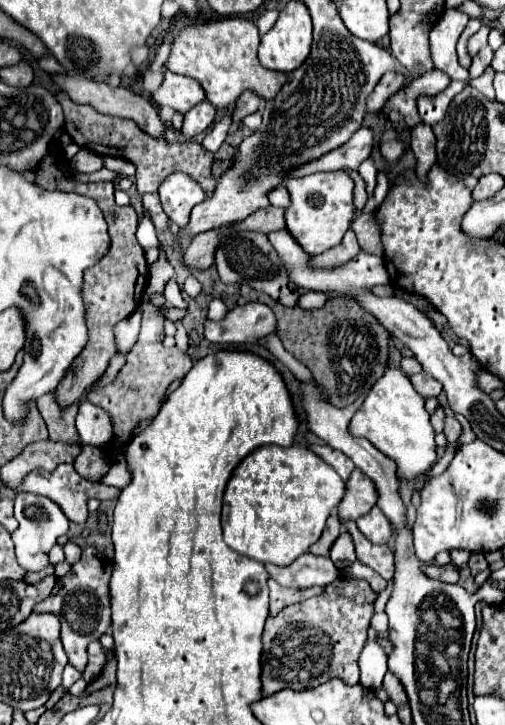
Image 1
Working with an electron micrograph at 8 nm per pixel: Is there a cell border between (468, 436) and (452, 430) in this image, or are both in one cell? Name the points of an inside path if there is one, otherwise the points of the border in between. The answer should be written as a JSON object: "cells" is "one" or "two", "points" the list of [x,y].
{"cells":"two","points":[[455,416],[462,427],[461,436],[458,438],[458,441],[456,443]]}

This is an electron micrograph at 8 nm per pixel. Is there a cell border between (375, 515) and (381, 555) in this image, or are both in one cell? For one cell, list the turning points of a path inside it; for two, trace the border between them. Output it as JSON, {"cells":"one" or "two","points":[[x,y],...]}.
{"cells":"two","points":[[356,522],[359,531],[371,543],[391,545]]}

